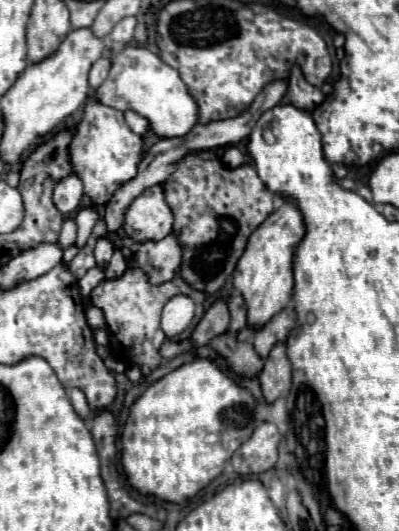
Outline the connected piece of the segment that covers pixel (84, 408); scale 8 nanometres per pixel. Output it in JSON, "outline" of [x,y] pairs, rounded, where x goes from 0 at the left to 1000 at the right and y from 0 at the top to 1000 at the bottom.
{"outline":[[[178,729],[168,740],[173,740],[178,759],[183,759],[188,774],[198,778],[198,785],[218,789],[218,785],[228,782],[228,766],[223,766],[223,759],[218,759],[218,751],[213,751],[213,740],[208,740],[203,733],[193,733],[193,729]]]}

